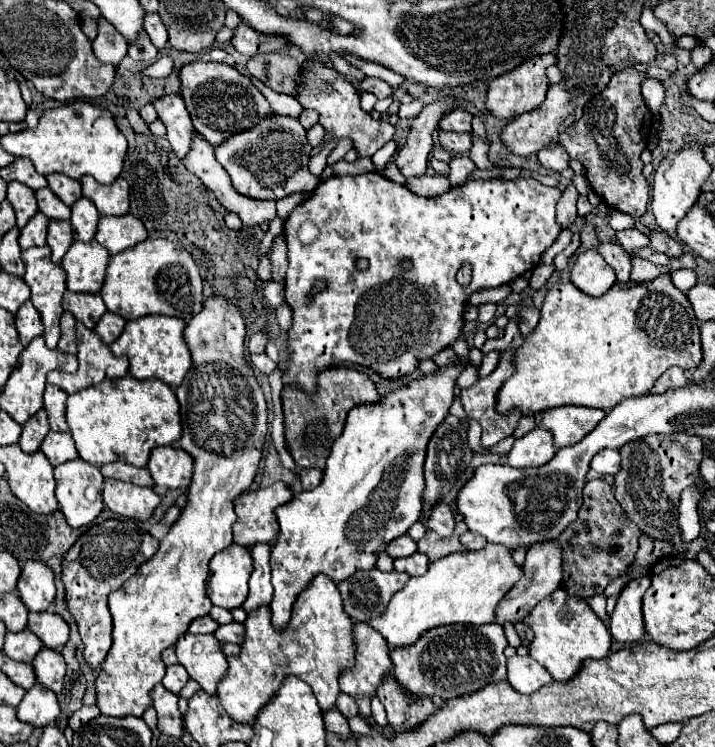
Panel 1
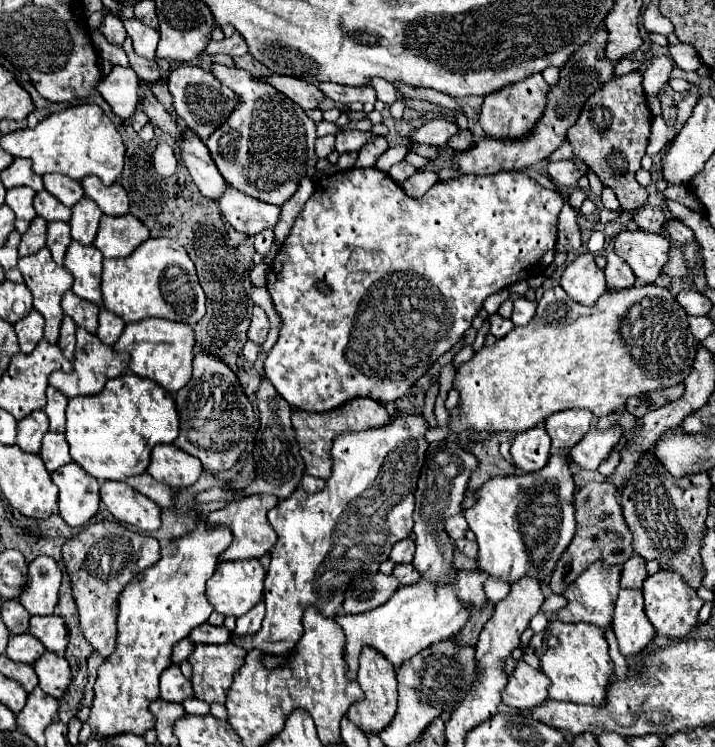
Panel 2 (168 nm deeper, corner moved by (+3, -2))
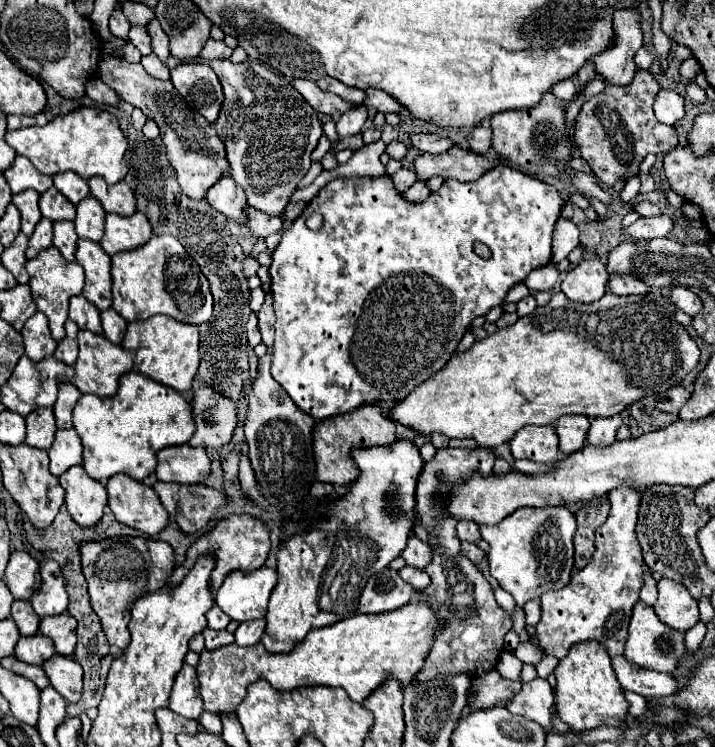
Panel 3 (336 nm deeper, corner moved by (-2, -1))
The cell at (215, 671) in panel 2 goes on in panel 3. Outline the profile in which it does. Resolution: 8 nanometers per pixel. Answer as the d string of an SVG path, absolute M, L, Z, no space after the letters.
M413 592L413 600L397 612L383 612L381 616L355 614L337 624L317 628L287 654L269 654L261 644L247 648L229 644L217 650L203 650L197 664L203 708L215 714L235 712L237 704L245 698L247 686L261 678L273 688L287 692L313 684L339 686L353 702L363 702L387 678L397 678L407 686L413 676L417 676L433 646L437 624L441 624L439 612L433 612L433 608L421 600L421 592Z

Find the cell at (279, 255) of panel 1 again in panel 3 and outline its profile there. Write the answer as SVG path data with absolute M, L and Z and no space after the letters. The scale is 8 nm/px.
M245 206L245 216L247 216L247 228L257 237L266 238L279 232L283 227L283 218L269 216L251 206Z

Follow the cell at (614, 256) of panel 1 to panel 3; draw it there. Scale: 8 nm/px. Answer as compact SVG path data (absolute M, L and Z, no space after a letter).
M611 276L609 290L617 296L627 296L627 294L647 294L651 288L645 282L637 280L635 276Z

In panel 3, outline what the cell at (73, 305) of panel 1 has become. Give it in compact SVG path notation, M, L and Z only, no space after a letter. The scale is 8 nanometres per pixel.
M73 296L69 300L69 318L79 326L79 330L89 330L93 334L101 334L101 318L95 304L91 304L85 296Z

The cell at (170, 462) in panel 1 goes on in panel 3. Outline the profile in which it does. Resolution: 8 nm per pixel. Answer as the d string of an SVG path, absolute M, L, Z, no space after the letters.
M181 444L157 452L157 470L155 470L157 480L179 484L201 484L203 480L207 480L209 472L211 472L211 460L203 448L191 448L189 444Z

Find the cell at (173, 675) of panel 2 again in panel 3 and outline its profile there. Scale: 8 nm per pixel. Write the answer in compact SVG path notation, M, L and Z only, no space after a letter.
M183 664L179 674L175 676L171 698L169 698L169 708L185 718L199 718L203 712L201 696L197 692L197 674L195 668L189 664Z

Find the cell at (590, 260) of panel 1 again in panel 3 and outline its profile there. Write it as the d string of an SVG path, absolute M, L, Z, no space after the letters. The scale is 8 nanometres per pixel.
M585 258L575 268L571 268L563 282L561 290L573 302L597 302L607 290L609 272L607 266L597 258Z

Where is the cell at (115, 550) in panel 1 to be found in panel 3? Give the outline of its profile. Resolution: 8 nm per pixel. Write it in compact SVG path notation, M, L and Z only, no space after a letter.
M115 536L105 540L81 542L79 552L83 576L89 584L91 608L101 620L101 628L105 632L105 638L109 640L109 646L123 650L129 644L127 624L131 620L129 614L133 602L167 582L167 576L173 572L175 566L175 552L167 542L147 536Z

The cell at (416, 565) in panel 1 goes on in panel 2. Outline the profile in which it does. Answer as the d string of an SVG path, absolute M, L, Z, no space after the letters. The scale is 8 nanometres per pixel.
M396 565L392 575L400 581L400 585L412 585L412 583L418 583L420 581L420 573L416 573L416 567L414 565Z

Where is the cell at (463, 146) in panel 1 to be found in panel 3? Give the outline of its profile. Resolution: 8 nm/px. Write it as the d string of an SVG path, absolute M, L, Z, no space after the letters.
M479 124L477 128L471 128L467 134L469 150L475 154L487 154L491 150L491 128L485 124Z

